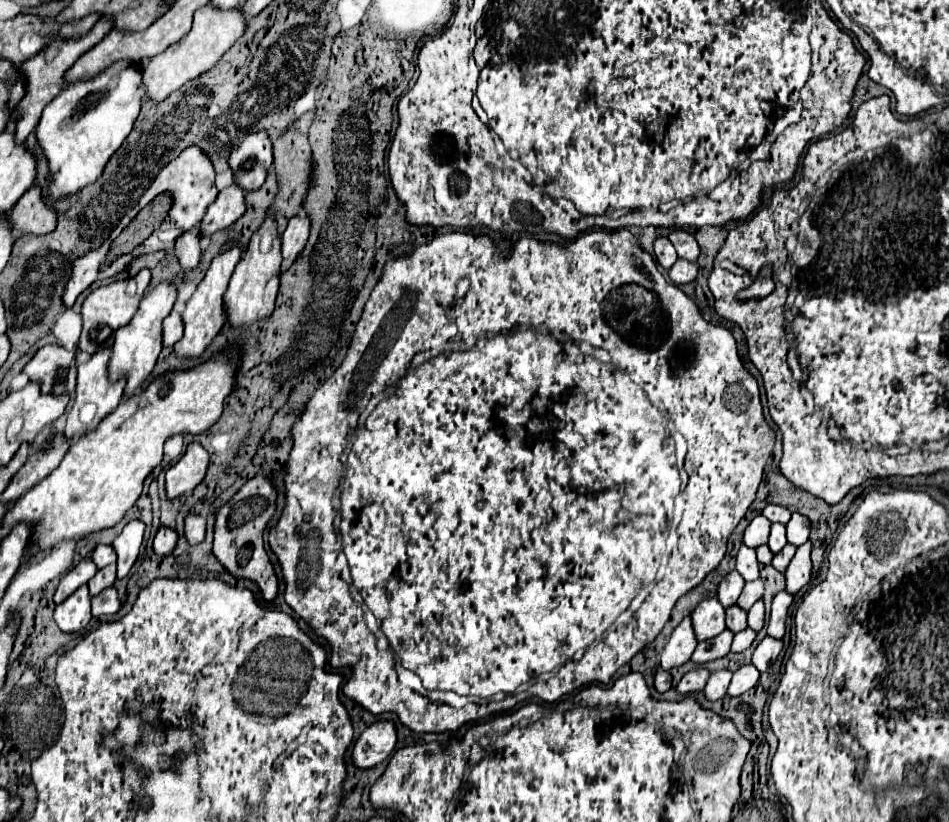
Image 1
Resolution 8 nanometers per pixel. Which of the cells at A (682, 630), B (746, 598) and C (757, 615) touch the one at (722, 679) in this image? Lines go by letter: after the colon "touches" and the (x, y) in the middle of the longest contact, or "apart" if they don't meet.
A: apart
B: apart
C: apart

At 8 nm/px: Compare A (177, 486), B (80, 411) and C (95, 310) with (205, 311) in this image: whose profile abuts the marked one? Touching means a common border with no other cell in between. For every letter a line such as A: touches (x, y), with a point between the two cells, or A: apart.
A: apart
B: apart
C: apart

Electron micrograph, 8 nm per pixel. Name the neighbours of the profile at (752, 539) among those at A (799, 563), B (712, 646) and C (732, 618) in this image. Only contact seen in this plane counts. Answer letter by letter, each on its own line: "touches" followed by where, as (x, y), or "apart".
A: apart
B: apart
C: apart

